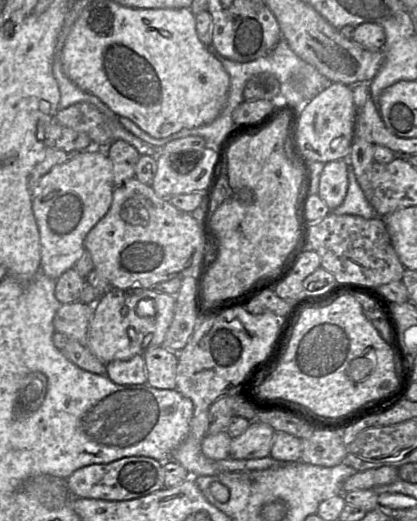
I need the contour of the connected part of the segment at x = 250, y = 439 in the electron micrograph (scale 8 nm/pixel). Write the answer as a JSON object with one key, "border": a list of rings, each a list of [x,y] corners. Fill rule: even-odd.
{"border":[[[251,421],[244,433],[233,437],[230,444],[230,457],[255,459],[270,456],[276,431],[268,424]]]}

